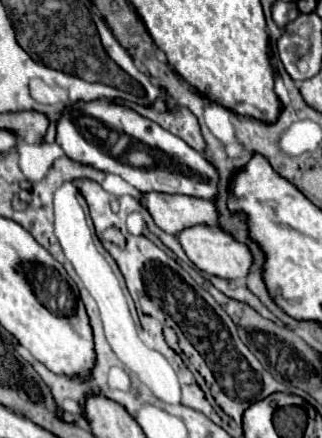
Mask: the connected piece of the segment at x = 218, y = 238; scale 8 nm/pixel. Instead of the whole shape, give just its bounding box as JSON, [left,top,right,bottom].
[178,226,254,280]

